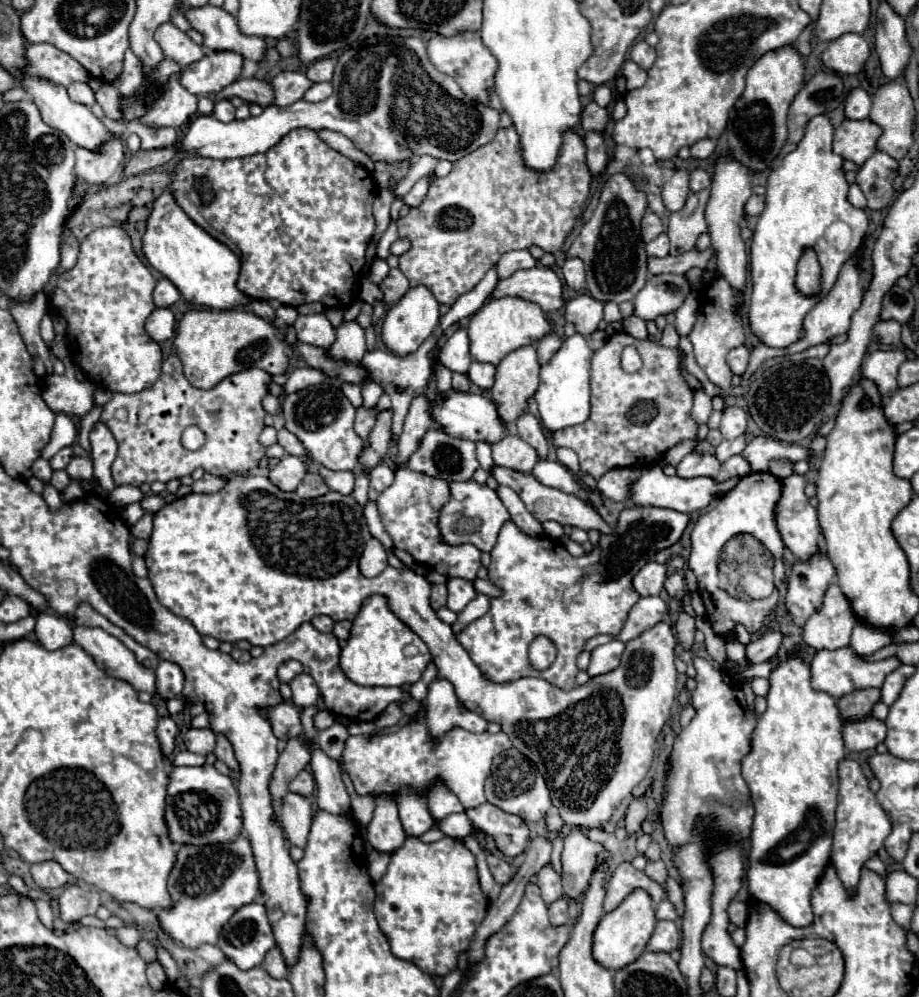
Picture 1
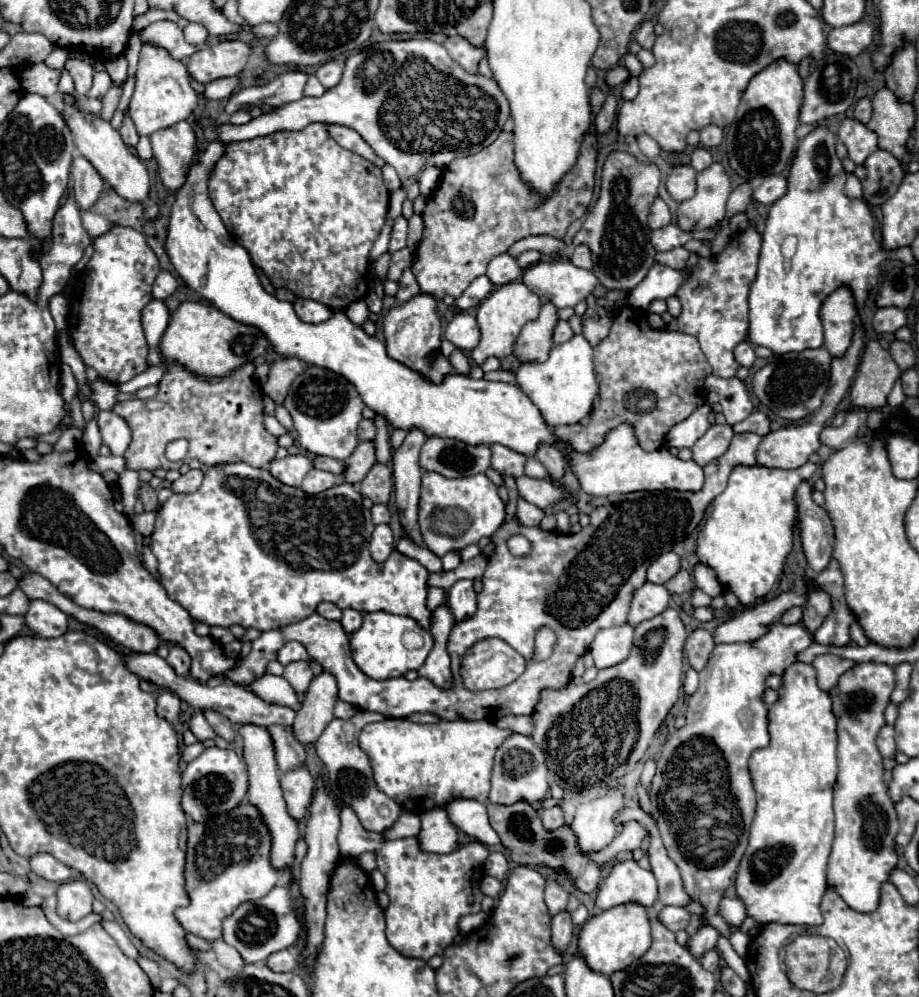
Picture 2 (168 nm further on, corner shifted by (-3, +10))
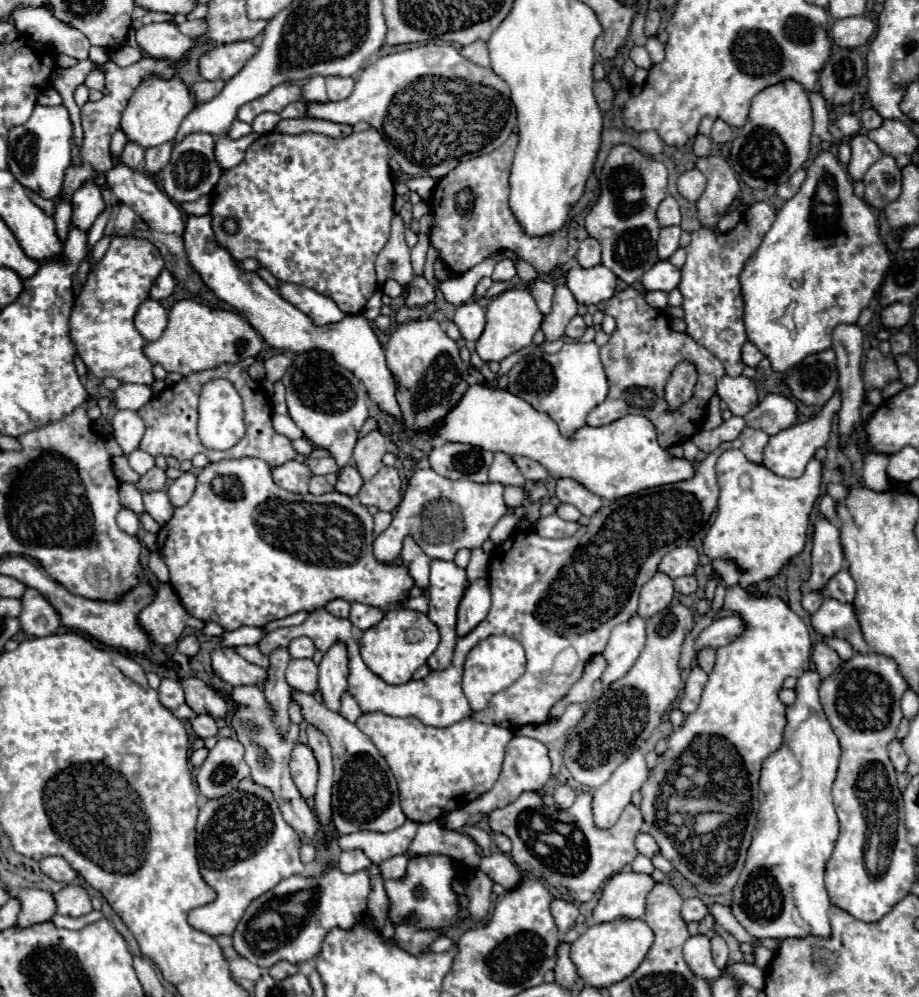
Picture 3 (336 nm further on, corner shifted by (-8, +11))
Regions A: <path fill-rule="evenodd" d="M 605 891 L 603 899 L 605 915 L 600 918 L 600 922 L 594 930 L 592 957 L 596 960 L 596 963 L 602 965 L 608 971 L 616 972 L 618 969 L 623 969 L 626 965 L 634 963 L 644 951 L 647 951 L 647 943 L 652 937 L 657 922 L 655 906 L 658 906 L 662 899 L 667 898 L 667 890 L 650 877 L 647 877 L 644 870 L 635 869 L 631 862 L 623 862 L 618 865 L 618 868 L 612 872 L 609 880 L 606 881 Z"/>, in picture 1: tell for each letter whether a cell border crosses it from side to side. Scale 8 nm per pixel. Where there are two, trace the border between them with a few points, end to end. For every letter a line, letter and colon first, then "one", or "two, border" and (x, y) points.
A: two, border (655, 905), (650, 901), (650, 896), (644, 890), (636, 888), (611, 911), (605, 913)

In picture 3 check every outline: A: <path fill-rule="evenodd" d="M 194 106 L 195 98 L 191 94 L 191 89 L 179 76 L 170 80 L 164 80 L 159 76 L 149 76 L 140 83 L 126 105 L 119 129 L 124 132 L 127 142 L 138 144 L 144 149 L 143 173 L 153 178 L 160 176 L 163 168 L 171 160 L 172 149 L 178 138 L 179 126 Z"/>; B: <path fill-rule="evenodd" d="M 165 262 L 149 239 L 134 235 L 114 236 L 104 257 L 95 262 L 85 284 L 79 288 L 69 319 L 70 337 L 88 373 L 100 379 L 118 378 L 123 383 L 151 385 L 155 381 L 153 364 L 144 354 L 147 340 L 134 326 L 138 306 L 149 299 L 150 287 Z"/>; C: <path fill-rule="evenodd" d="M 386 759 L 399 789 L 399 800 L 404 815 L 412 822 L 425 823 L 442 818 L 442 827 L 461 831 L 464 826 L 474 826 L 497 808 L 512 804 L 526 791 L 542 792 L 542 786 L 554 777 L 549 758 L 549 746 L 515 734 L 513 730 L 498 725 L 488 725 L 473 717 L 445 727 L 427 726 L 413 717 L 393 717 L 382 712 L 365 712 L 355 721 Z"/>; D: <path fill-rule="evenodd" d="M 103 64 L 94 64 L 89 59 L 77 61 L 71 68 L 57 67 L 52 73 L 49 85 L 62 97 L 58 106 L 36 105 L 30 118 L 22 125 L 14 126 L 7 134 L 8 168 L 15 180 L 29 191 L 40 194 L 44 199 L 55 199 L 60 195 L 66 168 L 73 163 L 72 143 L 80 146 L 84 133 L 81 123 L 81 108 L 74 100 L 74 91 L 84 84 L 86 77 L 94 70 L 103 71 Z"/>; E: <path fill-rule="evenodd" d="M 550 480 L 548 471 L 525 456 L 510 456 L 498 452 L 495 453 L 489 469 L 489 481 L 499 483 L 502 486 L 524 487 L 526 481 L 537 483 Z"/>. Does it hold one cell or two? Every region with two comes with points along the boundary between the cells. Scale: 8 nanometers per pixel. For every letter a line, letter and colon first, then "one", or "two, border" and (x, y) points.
A: two, border (175, 140), (151, 146), (145, 151)
B: one
C: two, border (514, 733), (504, 748), (501, 768), (491, 787), (441, 817)
D: two, border (61, 104), (67, 111), (72, 124), (73, 142)
E: two, border (511, 456), (517, 469), (526, 480)

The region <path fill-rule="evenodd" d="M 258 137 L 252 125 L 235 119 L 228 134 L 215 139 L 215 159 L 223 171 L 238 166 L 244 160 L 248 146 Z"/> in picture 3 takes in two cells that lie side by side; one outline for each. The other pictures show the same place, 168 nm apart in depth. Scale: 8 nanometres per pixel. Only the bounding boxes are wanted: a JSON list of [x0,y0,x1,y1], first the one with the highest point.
[[227,119,252,140],[215,131,259,171]]

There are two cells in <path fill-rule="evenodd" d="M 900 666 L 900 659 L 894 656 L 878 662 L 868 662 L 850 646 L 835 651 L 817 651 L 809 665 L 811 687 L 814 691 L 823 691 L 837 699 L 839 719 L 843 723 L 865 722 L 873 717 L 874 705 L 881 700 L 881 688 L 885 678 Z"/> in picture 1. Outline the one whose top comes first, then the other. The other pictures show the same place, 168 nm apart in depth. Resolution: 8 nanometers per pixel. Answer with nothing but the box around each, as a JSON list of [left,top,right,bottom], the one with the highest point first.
[[809,646,900,699],[837,688,881,723]]

